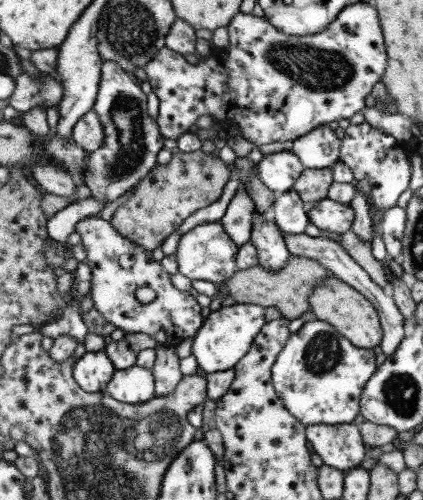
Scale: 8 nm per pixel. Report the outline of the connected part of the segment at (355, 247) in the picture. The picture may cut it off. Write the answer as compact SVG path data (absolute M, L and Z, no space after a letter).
M349 231L341 235L339 244L346 248L350 258L368 274L370 279L388 290L387 282L384 281L386 274L384 266L371 255L371 243L363 242L356 234Z

